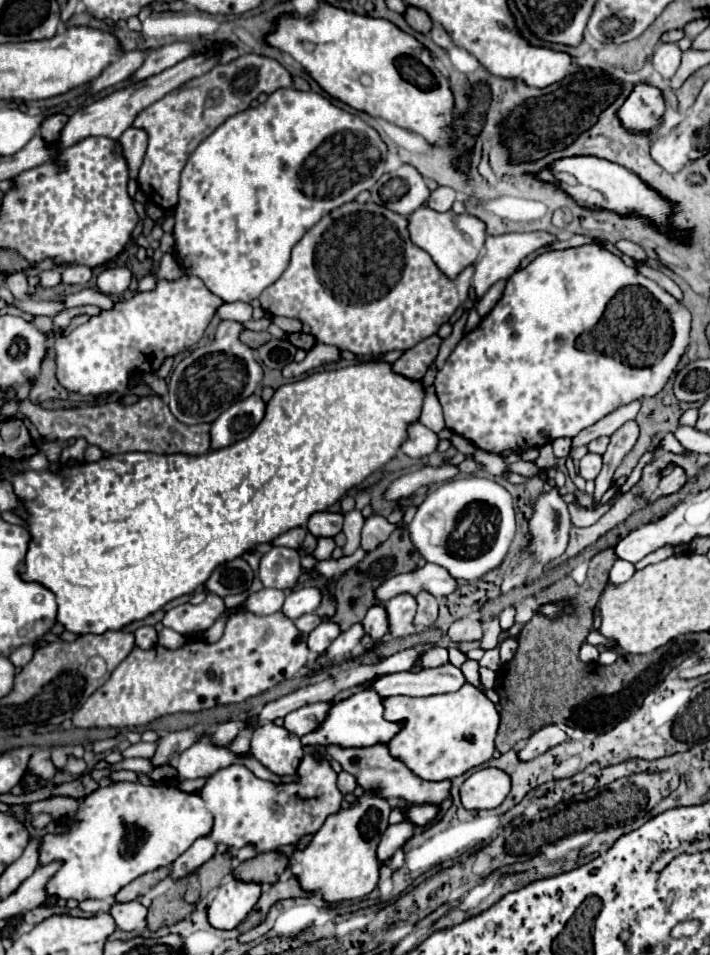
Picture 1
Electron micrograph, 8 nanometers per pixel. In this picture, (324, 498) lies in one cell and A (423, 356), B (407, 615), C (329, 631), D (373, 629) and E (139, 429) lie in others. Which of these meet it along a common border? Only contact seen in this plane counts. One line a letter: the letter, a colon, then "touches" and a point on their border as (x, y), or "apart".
A: touches (403, 374)
B: apart
C: apart
D: apart
E: touches (160, 453)

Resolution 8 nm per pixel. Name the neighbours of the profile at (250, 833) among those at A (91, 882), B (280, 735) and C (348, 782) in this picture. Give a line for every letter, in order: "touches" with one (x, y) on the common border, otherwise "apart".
A: touches (199, 836)
B: touches (299, 763)
C: touches (337, 785)

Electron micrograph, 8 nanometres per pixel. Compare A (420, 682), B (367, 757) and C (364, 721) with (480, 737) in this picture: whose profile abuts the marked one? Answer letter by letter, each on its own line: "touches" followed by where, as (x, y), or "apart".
A: touches (424, 695)
B: touches (411, 770)
C: touches (390, 721)

